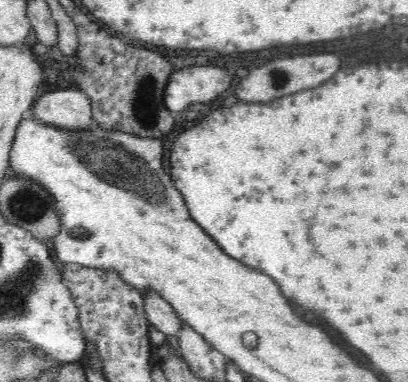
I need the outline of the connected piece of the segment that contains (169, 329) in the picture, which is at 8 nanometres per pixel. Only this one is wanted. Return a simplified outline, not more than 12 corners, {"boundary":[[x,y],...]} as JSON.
{"boundary":[[152,290],[143,299],[149,323],[177,335],[183,322],[168,301]]}

